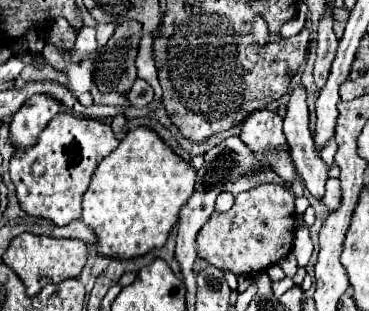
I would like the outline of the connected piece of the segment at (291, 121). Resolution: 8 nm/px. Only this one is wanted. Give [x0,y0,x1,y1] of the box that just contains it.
[284,88,332,200]

